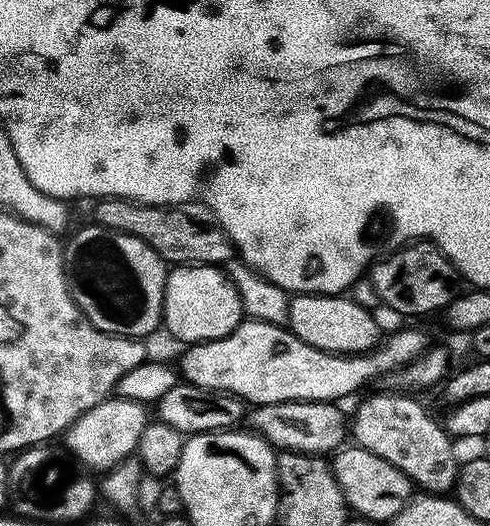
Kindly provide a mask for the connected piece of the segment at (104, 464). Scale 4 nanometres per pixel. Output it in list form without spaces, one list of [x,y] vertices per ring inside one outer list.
[[[108,398],[66,428],[66,447],[84,466],[95,467],[98,473],[105,473],[137,452],[140,433],[144,433],[148,422],[146,411],[143,404],[131,399]]]

